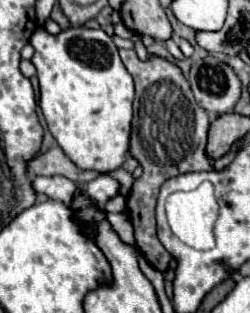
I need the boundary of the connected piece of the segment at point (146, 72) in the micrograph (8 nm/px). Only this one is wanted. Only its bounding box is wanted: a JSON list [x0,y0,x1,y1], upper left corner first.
[119,50,213,272]

